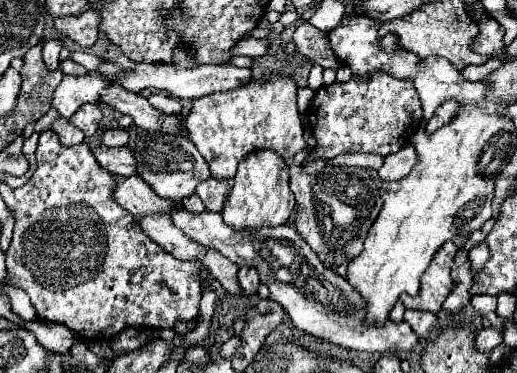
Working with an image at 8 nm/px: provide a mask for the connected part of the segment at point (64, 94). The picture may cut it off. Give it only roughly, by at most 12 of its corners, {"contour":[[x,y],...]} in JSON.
{"contour":[[91,71],[63,75],[51,107],[69,119],[81,105],[99,103],[109,81]]}

